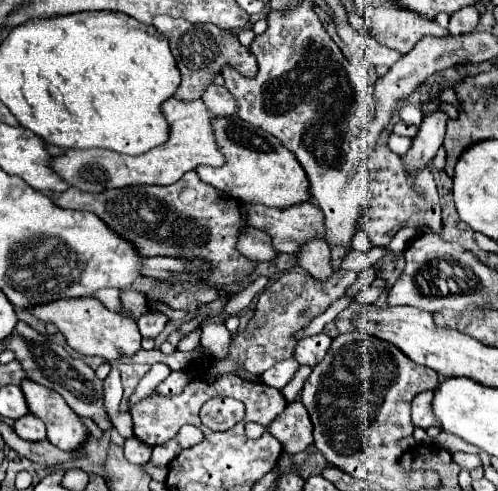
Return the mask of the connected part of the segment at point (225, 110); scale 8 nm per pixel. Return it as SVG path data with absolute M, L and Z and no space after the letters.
M210 83L204 89L202 101L204 101L204 105L208 107L208 111L212 115L220 115L220 117L236 115L236 101L234 101L234 97L224 87L220 87L216 83Z

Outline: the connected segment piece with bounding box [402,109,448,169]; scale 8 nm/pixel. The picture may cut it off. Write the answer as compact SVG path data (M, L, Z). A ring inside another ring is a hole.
M436 109L424 117L418 129L418 135L412 141L410 151L402 157L408 169L418 169L426 165L428 161L432 161L432 157L436 155L438 147L444 141L446 121L448 121L448 115L442 109Z

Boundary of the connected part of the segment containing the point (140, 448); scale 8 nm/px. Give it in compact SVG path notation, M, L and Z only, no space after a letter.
M128 437L124 441L124 457L134 465L146 465L150 459L150 453L152 453L152 447L146 447L136 437Z

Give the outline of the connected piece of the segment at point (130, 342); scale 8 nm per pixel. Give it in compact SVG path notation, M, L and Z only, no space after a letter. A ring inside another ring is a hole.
M80 297L80 299L58 299L52 303L42 303L28 309L36 319L44 323L52 323L64 335L66 343L84 355L98 355L106 361L116 361L120 355L132 355L140 349L142 335L134 319L120 317L104 307L102 301L96 297Z

